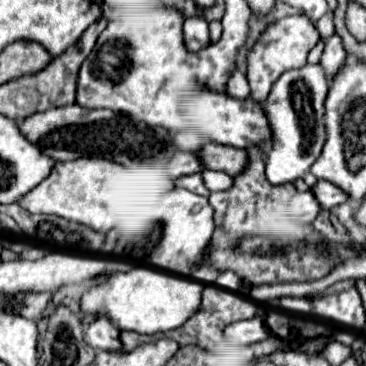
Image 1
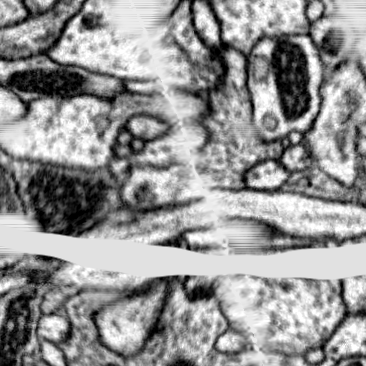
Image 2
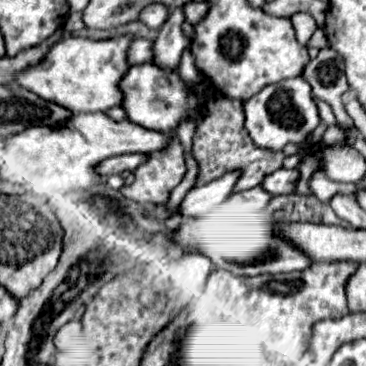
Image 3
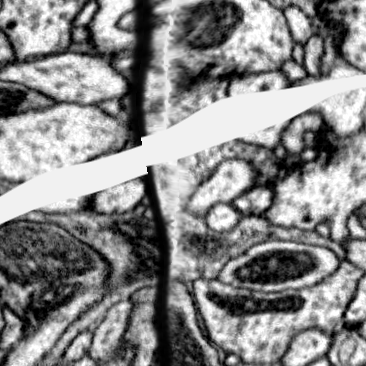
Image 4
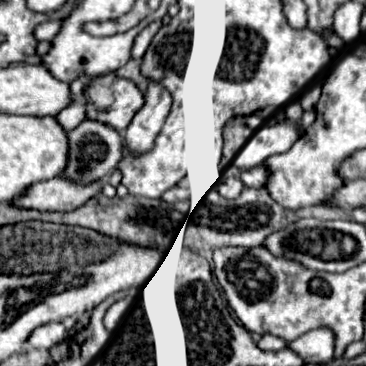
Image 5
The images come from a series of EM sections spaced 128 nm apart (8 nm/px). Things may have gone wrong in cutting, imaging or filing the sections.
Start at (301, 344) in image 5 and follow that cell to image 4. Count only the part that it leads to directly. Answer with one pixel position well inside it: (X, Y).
(311, 345)

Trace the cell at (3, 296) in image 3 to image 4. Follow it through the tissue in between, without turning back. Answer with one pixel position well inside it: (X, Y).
(15, 325)

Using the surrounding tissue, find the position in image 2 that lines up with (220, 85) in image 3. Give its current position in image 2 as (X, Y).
(213, 38)

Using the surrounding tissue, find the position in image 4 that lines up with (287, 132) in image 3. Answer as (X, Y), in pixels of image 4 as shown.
(284, 149)

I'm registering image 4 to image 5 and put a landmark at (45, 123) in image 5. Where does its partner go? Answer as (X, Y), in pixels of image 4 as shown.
(63, 109)

